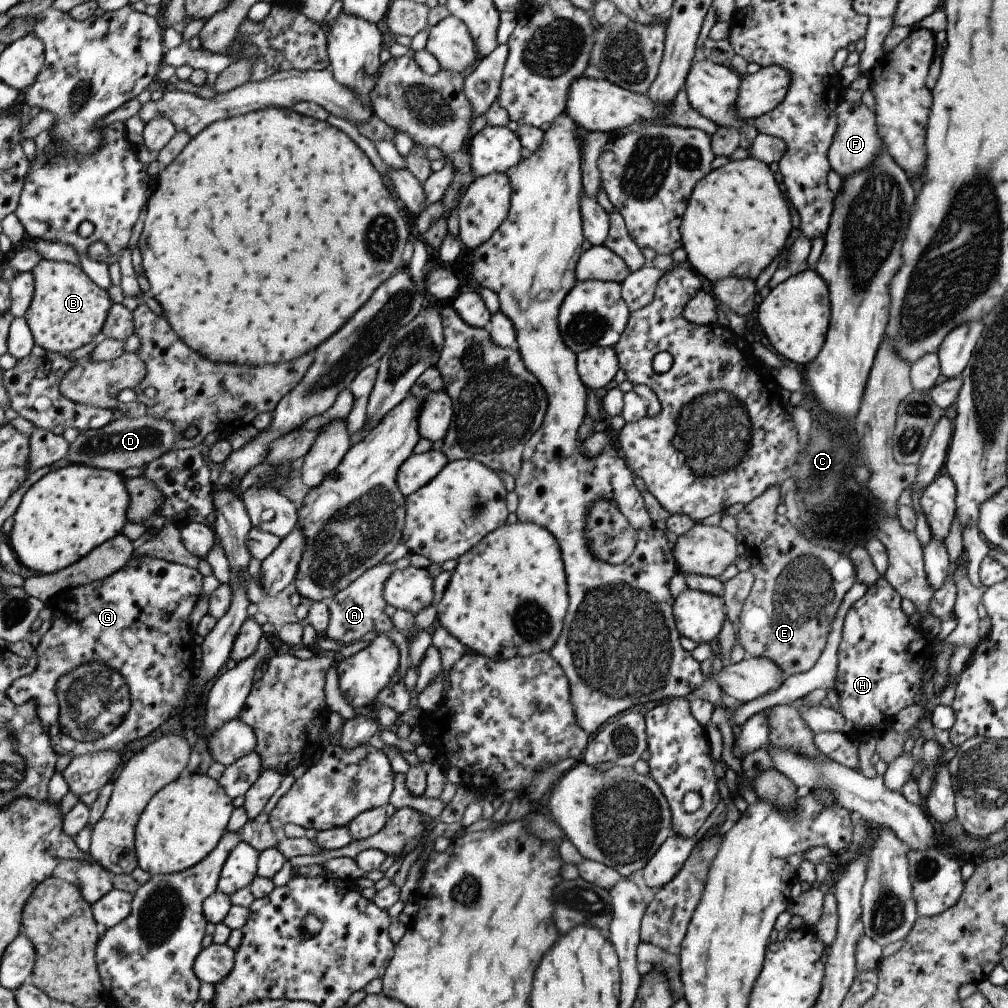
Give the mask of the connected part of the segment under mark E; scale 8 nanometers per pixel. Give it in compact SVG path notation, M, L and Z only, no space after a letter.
M784 484L765 488L749 505L745 505L735 520L737 531L745 538L744 546L749 560L753 583L742 605L736 626L737 642L745 651L745 656L763 657L771 660L784 677L810 670L823 652L829 628L845 592L855 581L855 570L851 560L830 549L821 548L805 540L784 515L776 512L783 500Z

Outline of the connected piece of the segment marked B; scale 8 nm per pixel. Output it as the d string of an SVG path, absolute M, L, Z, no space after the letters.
M41 260L32 272L35 276L35 294L25 318L35 344L48 353L68 356L70 352L93 342L99 330L105 326L111 307L106 290L98 288L83 272L81 265L74 263Z

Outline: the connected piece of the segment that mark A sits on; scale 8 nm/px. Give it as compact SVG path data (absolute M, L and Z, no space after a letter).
M379 562L355 578L351 584L337 592L333 597L323 600L322 602L327 606L329 612L328 626L323 636L338 644L350 645L369 636L389 632L393 628L393 622L383 611L386 603L381 596L381 590L383 590L383 584L393 570L392 564Z

